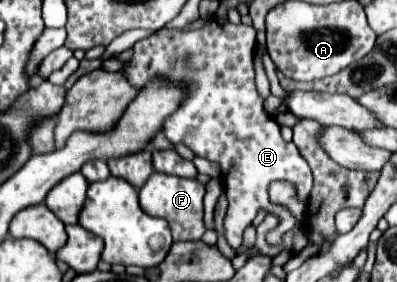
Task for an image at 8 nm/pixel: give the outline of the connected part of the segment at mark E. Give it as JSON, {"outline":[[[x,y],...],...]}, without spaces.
{"outline":[[[213,18],[207,20],[203,28],[187,32],[181,28],[161,28],[153,36],[135,42],[133,58],[119,72],[127,76],[129,84],[137,90],[143,90],[157,76],[179,80],[183,84],[187,96],[179,108],[165,118],[161,130],[173,144],[181,142],[191,148],[195,156],[221,166],[228,200],[225,238],[229,246],[239,248],[243,242],[243,230],[251,226],[259,210],[265,210],[279,218],[279,226],[285,232],[293,232],[293,254],[297,254],[309,242],[305,226],[285,206],[271,202],[269,184],[275,180],[291,182],[297,200],[307,204],[313,188],[313,174],[297,146],[281,138],[277,122],[263,110],[263,98],[255,88],[253,52],[253,26]]]}

